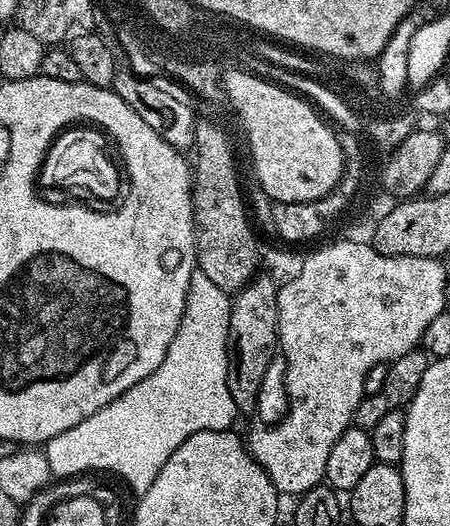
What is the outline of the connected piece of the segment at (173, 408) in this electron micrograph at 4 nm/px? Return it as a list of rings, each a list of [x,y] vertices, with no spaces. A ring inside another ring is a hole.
[[[196,271],[191,276],[189,291],[185,299],[185,311],[179,320],[177,335],[173,335],[173,343],[169,343],[169,351],[161,359],[161,367],[153,371],[153,375],[145,375],[141,383],[129,387],[113,403],[101,407],[89,419],[77,423],[77,427],[69,427],[61,435],[46,442],[45,452],[49,459],[52,478],[71,477],[74,473],[87,473],[90,469],[108,469],[116,473],[135,495],[149,491],[153,479],[165,467],[169,455],[189,439],[189,435],[197,435],[197,431],[221,431],[234,426],[237,410],[233,403],[233,395],[229,395],[227,382],[227,336],[229,335],[229,315],[232,298],[217,283],[212,283],[204,273]]]

